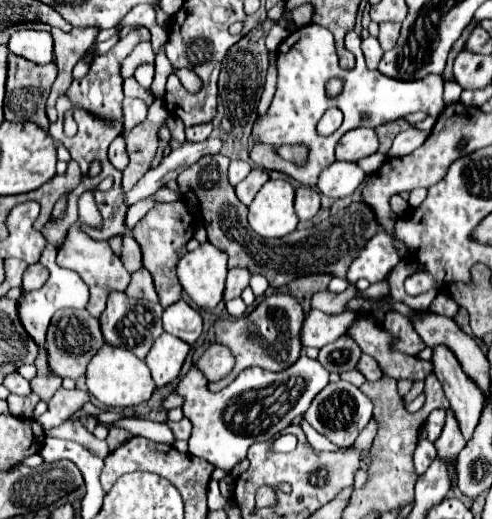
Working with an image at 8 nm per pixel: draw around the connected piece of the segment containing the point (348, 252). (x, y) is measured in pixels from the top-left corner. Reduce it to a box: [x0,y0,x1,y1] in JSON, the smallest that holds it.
[177,154,381,288]

